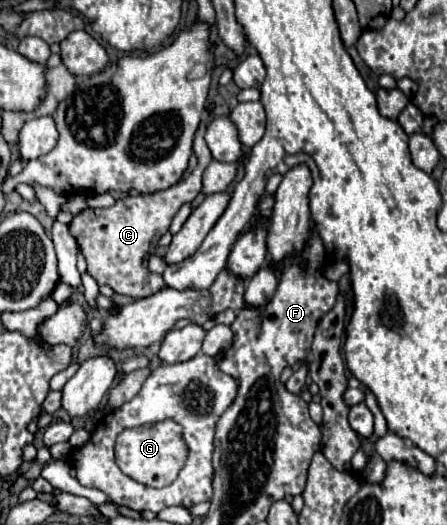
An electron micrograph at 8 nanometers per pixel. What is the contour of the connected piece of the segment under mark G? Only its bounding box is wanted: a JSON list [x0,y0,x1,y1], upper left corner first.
[116,420,188,488]

